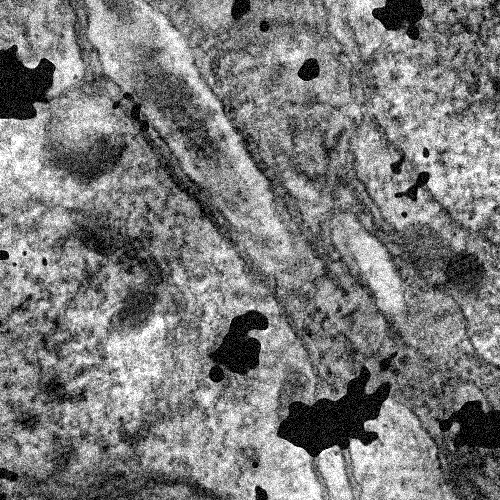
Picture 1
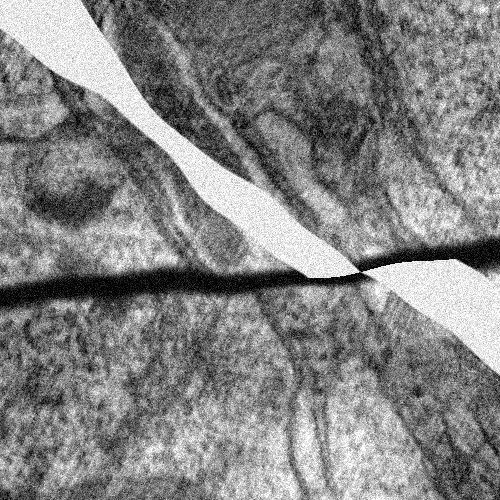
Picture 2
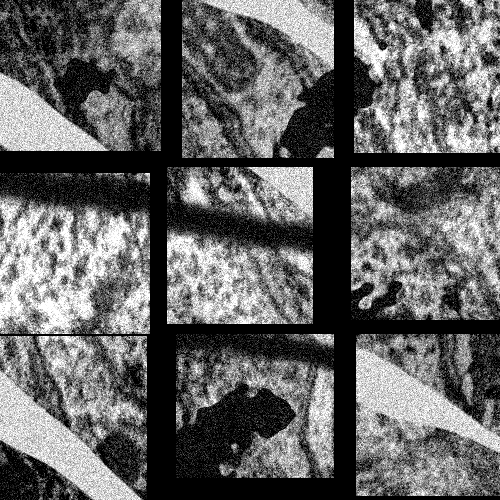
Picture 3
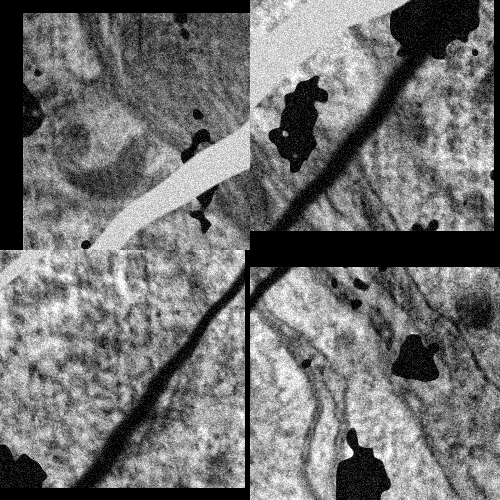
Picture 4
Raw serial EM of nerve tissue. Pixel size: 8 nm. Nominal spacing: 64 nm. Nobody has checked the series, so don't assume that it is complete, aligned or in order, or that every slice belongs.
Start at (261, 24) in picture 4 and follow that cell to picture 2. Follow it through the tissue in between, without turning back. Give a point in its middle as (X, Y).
(344, 74)

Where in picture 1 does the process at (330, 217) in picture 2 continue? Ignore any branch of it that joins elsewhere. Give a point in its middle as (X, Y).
(296, 183)

